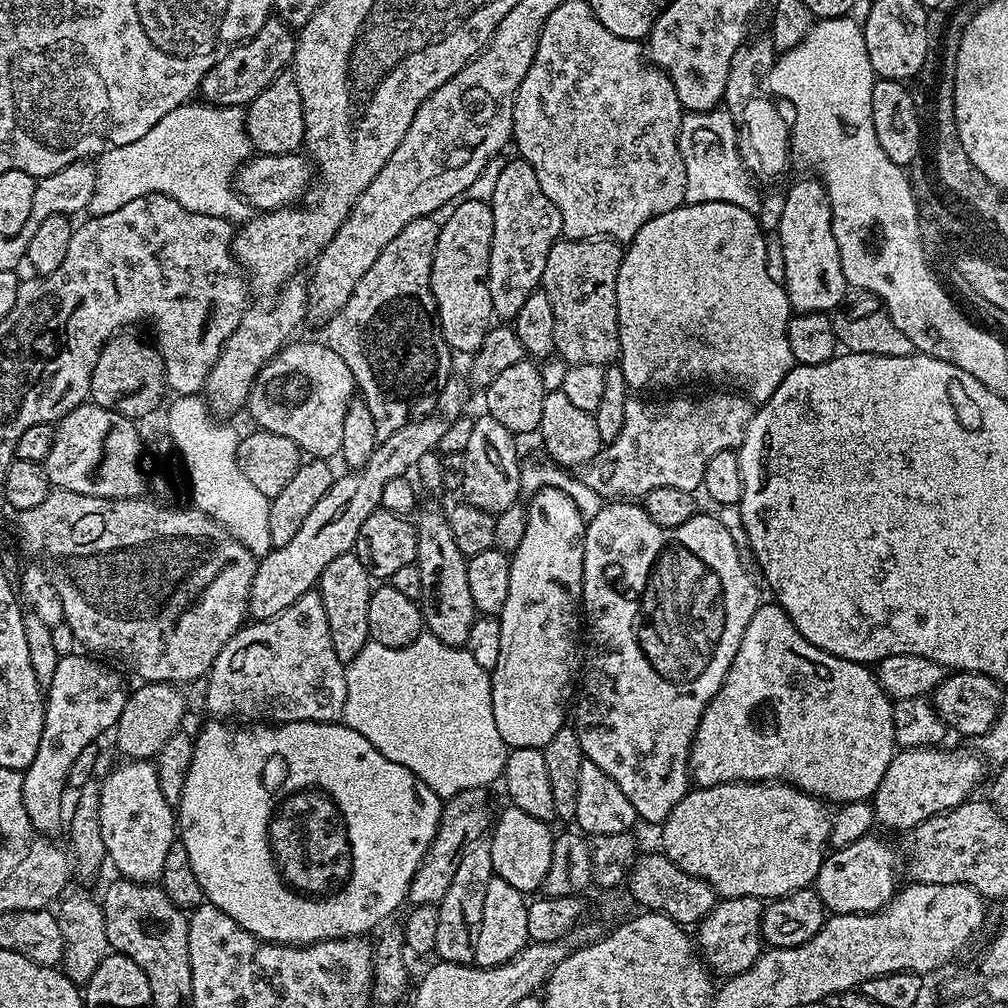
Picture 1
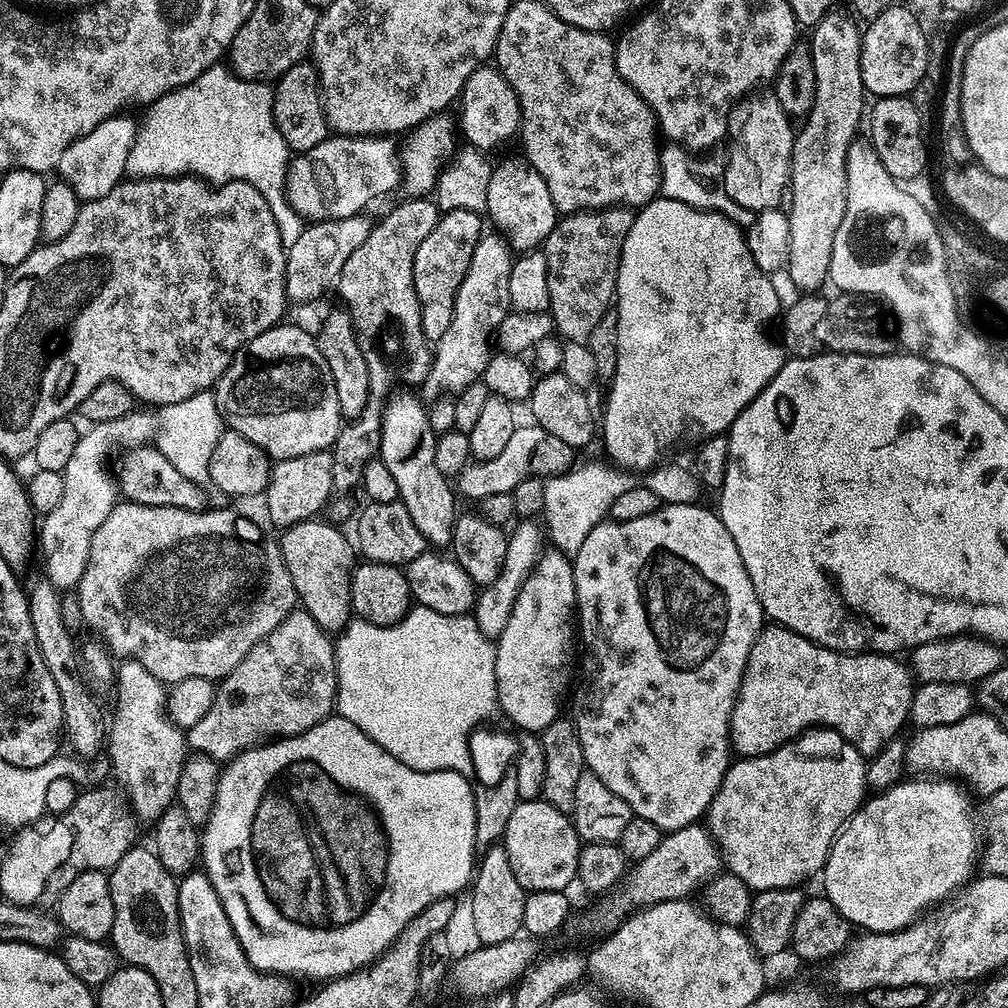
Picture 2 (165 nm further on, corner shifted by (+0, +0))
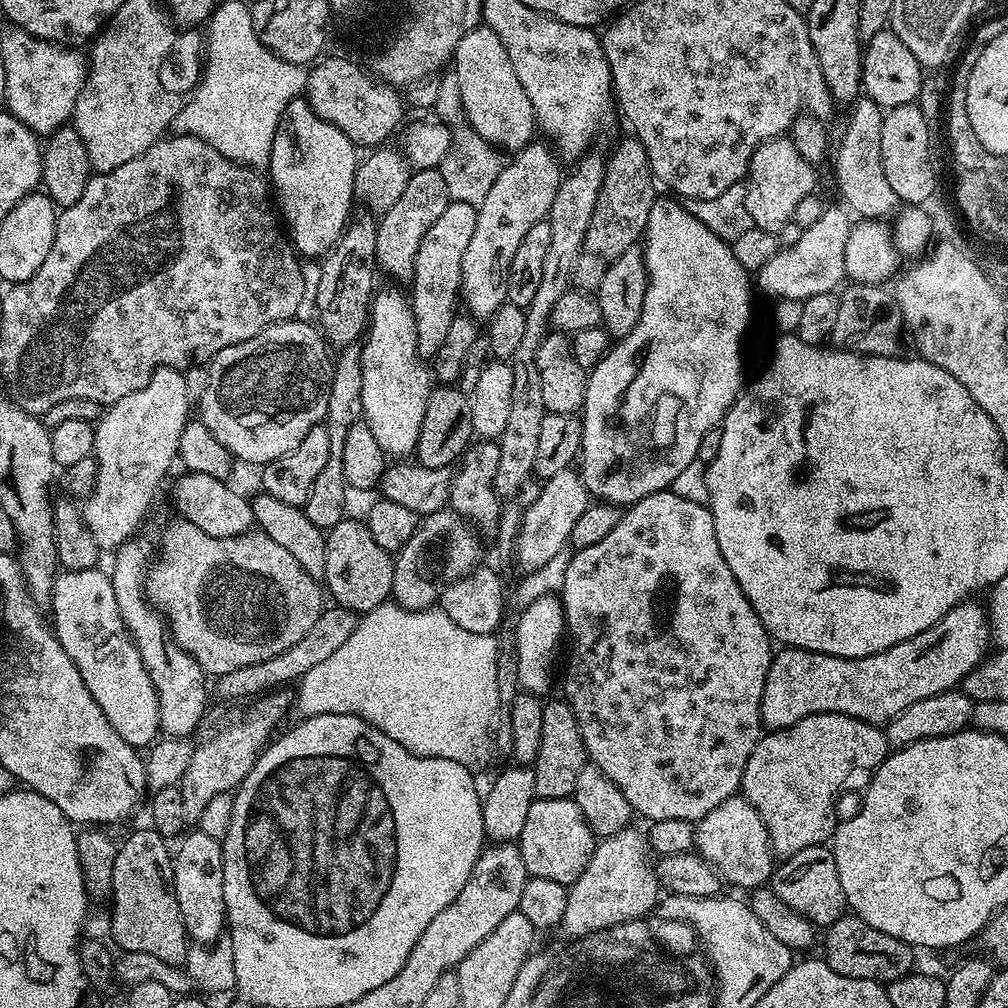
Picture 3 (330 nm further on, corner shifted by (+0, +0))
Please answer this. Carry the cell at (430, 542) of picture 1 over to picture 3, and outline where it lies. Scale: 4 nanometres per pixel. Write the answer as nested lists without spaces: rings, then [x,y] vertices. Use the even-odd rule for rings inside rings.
[[[383,288],[373,295],[372,315],[368,318],[368,327],[359,345],[362,418],[370,426],[385,454],[392,458],[408,458],[415,453],[418,434],[422,434],[422,418],[426,418],[426,402],[432,393],[434,380],[429,365],[418,354],[418,330],[414,326],[409,297],[405,293],[403,296],[396,288]]]

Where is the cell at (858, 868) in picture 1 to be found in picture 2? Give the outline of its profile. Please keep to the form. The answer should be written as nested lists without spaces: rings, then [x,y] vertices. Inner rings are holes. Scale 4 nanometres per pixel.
[[[904,778],[899,784],[890,786],[884,792],[869,795],[847,824],[836,833],[836,841],[832,843],[828,860],[824,863],[823,895],[828,897],[828,901],[838,910],[838,914],[842,914],[848,919],[849,924],[864,932],[897,932],[907,924],[914,923],[925,912],[943,904],[953,894],[961,891],[964,885],[973,879],[974,873],[977,871],[975,868],[976,864],[978,868],[978,853],[982,848],[982,836],[981,833],[980,836],[976,833],[978,820],[977,817],[976,820],[972,817],[971,799],[973,800],[973,797],[966,791],[965,785],[952,778]]]

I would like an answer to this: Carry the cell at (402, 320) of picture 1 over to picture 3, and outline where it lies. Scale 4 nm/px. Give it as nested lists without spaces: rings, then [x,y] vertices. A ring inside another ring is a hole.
[[[422,168],[409,175],[406,190],[402,190],[402,198],[398,198],[398,202],[394,202],[390,210],[382,213],[376,225],[376,263],[383,275],[385,272],[396,280],[411,281],[418,246],[422,238],[426,238],[426,230],[430,230],[434,221],[445,212],[448,203],[450,199],[445,179],[442,178],[439,168]]]

